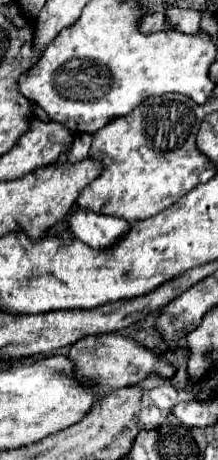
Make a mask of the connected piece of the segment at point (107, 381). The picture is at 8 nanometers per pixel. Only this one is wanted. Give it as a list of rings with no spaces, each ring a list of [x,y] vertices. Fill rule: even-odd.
[[[103,334],[103,350],[99,350],[99,356],[95,356],[95,352],[97,352],[95,346],[97,346],[97,336],[87,336],[71,346],[69,358],[73,358],[81,378],[89,378],[89,382],[93,382],[93,386],[97,386],[97,394],[101,394],[101,398],[119,388],[143,382],[151,372],[161,378],[171,378],[175,374],[173,364],[169,364],[159,354],[147,350],[145,346],[137,344],[135,340],[131,340],[127,336]]]

